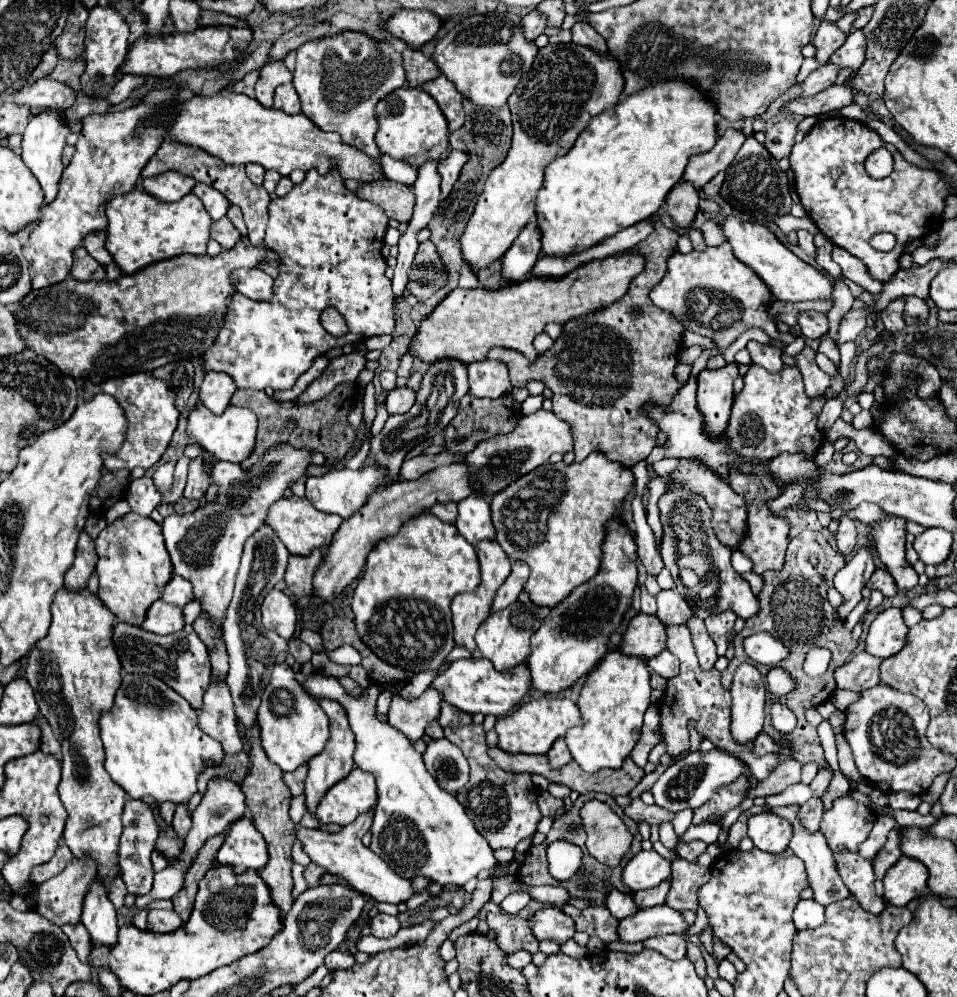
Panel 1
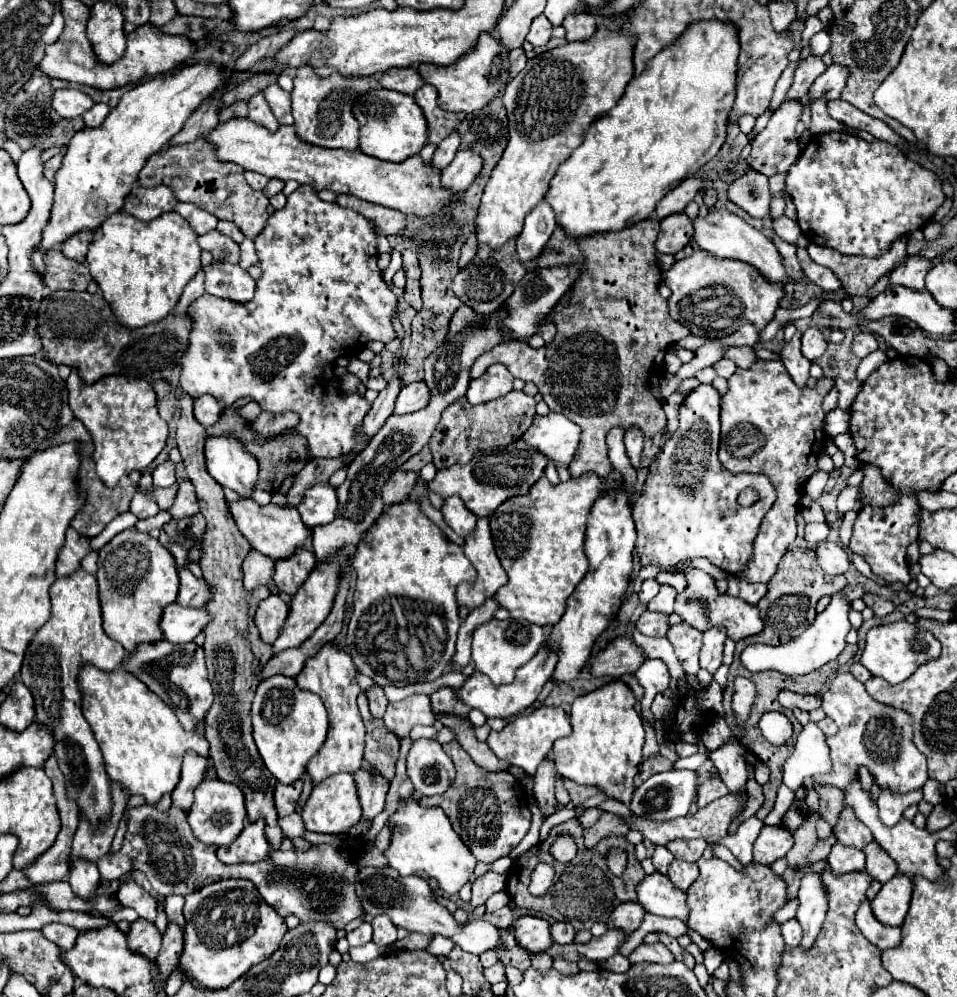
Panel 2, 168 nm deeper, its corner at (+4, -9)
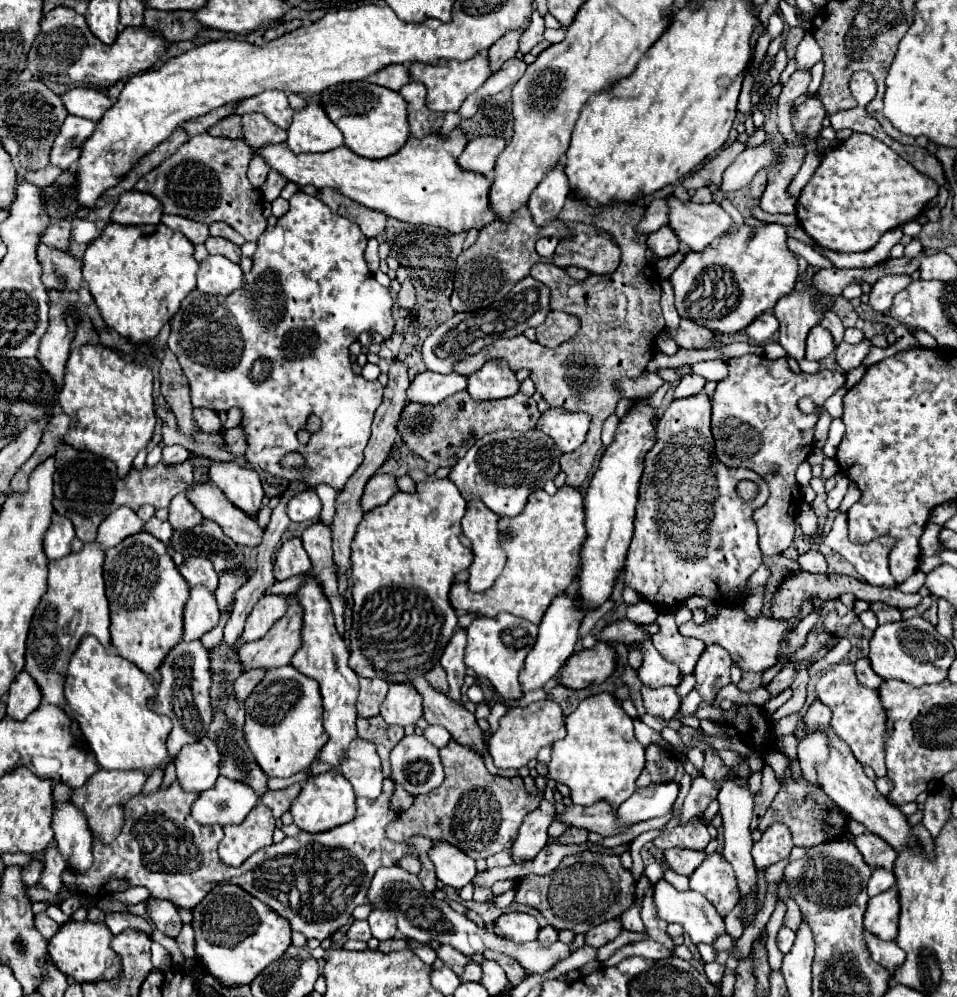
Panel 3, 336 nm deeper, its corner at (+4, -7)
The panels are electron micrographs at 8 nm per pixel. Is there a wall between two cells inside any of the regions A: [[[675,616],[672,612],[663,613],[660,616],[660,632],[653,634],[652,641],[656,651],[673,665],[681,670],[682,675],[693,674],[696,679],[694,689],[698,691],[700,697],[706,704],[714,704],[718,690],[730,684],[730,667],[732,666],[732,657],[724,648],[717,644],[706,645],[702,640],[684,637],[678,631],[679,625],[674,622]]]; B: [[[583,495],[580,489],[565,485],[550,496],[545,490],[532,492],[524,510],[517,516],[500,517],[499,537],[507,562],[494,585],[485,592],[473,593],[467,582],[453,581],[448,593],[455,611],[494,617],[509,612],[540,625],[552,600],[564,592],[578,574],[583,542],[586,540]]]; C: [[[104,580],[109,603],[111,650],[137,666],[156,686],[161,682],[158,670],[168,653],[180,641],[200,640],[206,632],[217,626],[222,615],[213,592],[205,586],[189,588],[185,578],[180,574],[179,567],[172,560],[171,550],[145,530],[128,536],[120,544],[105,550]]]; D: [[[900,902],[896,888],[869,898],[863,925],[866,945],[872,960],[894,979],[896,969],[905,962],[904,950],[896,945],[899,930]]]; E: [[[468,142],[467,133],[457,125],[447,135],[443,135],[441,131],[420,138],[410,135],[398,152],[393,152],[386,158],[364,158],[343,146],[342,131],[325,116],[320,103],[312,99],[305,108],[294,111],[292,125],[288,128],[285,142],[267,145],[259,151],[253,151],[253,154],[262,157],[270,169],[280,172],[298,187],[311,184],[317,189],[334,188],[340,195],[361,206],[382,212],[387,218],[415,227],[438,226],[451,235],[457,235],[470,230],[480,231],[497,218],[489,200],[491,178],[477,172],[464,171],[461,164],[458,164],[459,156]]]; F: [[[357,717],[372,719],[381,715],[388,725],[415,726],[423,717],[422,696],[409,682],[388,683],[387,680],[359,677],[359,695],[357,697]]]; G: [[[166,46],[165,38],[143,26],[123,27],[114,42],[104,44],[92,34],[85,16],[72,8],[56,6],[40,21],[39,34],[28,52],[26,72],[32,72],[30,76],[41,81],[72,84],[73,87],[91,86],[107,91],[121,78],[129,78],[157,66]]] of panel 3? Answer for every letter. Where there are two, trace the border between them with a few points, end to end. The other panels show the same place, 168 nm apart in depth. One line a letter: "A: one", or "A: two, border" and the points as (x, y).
A: two, border (707, 645), (695, 663), (693, 673)
B: one
C: two, border (190, 588), (182, 613), (183, 629), (181, 638), (183, 640)
D: two, border (866, 931), (869, 931), (879, 939), (894, 941)
E: two, border (285, 142), (296, 154), (303, 152), (325, 152), (340, 145), (342, 146)
F: two, border (389, 683), (384, 699), (380, 704), (380, 714)
G: one

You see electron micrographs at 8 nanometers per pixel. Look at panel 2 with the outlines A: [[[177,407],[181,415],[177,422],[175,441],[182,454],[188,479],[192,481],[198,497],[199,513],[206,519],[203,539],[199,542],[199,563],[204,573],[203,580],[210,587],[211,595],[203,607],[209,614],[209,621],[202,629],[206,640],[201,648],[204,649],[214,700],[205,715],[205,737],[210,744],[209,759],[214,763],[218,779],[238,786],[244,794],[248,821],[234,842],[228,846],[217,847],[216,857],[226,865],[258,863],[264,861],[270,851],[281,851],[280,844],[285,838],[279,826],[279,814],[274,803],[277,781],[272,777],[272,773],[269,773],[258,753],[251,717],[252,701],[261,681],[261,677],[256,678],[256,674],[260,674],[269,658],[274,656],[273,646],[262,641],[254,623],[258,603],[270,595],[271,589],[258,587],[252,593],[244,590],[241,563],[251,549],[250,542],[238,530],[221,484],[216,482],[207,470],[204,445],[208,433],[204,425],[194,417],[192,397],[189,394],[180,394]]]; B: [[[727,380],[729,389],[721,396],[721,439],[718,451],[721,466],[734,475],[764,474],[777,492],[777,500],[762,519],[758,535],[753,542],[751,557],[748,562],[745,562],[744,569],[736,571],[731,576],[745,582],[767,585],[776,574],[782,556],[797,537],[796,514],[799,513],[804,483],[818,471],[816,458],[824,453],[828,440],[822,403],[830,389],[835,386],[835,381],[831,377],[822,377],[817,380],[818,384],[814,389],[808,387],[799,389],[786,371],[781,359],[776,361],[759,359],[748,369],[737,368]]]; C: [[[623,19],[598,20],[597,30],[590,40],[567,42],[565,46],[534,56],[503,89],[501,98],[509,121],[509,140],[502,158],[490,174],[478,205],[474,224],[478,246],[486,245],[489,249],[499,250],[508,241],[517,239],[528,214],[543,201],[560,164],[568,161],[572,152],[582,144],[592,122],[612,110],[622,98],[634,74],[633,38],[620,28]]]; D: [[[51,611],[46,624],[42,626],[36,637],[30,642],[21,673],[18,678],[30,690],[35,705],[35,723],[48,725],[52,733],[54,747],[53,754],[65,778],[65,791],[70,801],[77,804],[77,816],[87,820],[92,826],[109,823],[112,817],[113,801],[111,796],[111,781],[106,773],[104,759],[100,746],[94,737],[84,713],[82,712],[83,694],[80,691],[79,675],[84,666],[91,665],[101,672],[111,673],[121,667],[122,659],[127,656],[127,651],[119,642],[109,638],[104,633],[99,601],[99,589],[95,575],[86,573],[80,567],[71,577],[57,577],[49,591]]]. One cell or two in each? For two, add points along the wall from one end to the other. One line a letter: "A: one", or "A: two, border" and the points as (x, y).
A: two, border (248, 822), (260, 820), (264, 824), (264, 837), (271, 850)
B: one
C: one
D: one

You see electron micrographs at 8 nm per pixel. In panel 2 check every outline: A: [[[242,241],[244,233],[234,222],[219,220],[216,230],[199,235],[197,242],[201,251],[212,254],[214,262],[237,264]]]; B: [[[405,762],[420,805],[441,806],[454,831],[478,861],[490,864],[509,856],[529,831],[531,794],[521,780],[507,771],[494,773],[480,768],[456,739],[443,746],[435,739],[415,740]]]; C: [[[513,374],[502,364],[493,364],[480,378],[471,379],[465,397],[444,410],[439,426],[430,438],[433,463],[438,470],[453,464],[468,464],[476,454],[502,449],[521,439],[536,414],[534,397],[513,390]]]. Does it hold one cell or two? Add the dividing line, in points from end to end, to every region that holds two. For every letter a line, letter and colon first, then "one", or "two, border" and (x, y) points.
A: two, border (216, 230), (228, 235), (238, 244)
B: two, border (442, 746), (443, 751), (453, 764), (455, 778), (441, 794), (419, 796)
C: two, border (512, 390), (490, 401), (478, 404), (471, 403), (465, 396)

